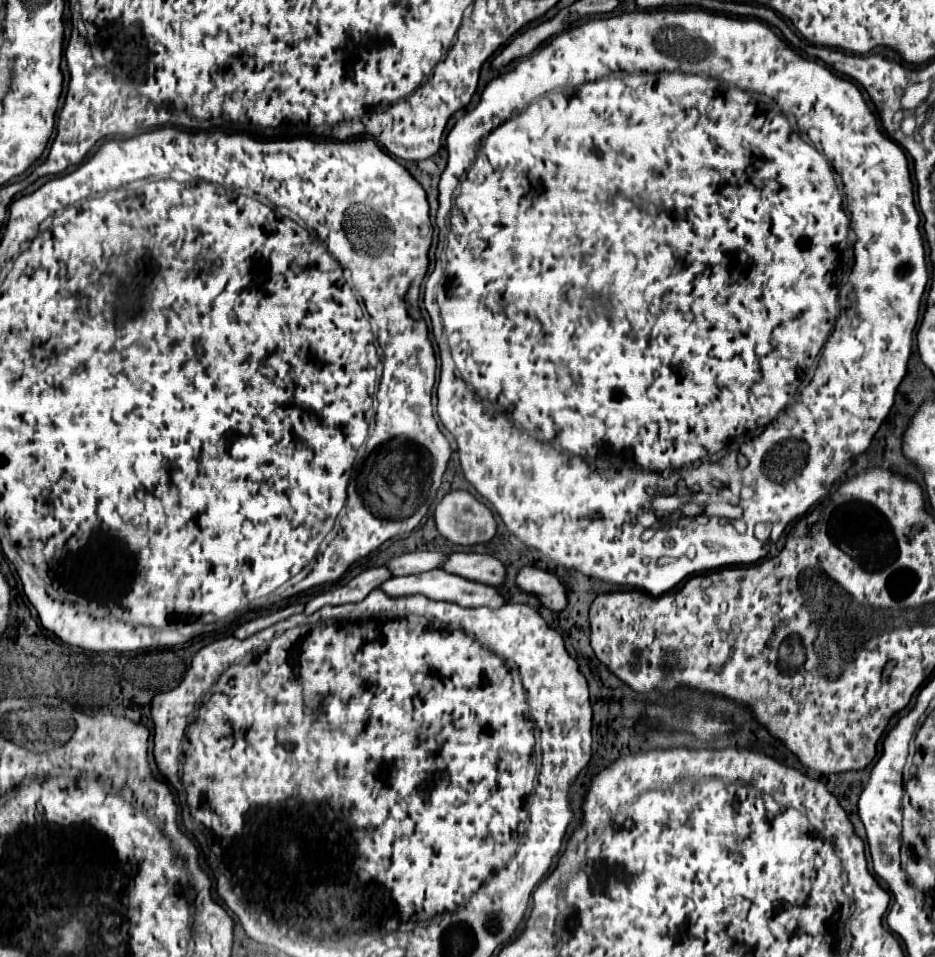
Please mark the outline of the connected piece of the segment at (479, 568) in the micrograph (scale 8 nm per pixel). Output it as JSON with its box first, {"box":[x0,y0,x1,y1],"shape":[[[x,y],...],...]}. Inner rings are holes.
{"box":[441,552,505,586],"shape":[[[453,552],[449,558],[441,564],[441,570],[449,574],[463,576],[473,582],[497,586],[505,580],[505,568],[503,564],[487,554],[473,554],[473,552]]]}

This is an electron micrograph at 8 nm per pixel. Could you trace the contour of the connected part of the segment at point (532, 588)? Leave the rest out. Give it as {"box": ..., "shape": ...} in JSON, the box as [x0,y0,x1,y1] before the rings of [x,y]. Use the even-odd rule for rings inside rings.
{"box":[515,566,567,612],"shape":[[[533,566],[521,568],[515,576],[515,586],[527,594],[535,594],[541,600],[541,604],[549,610],[561,612],[567,606],[563,584],[557,580],[557,576],[545,570]]]}

